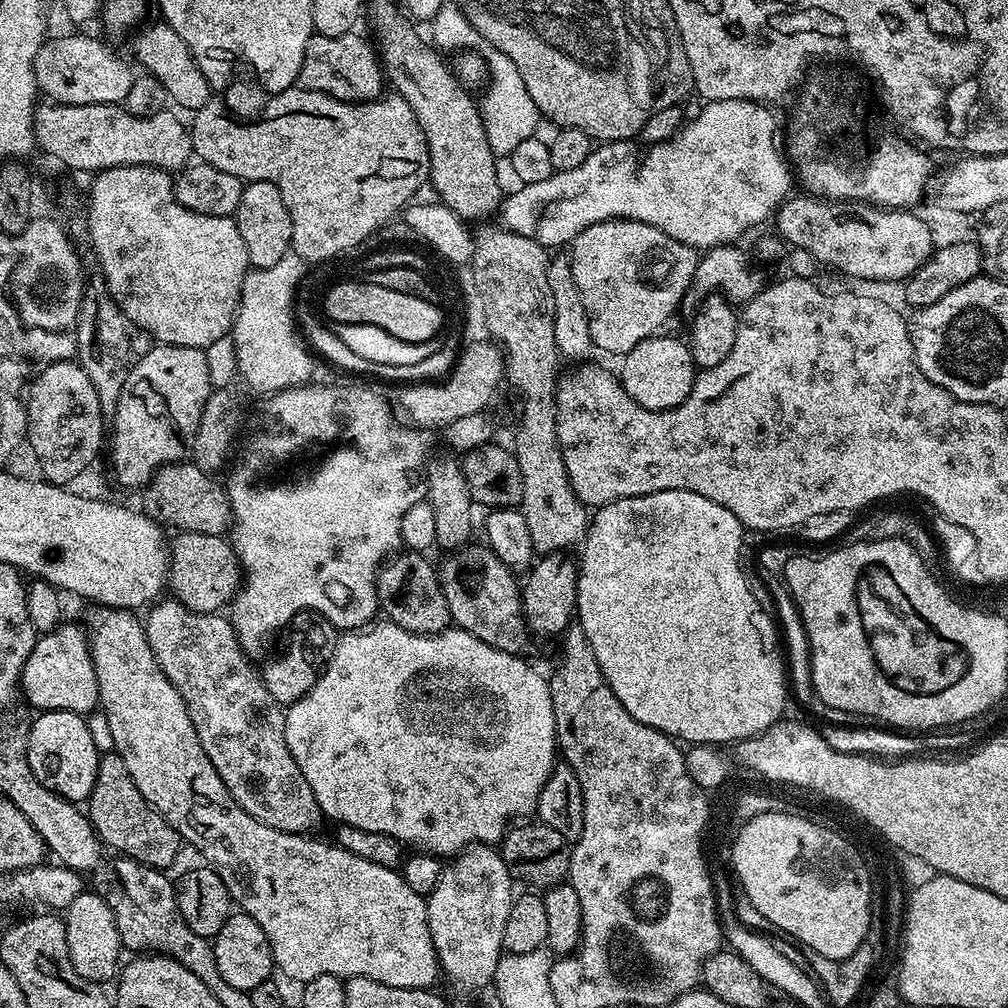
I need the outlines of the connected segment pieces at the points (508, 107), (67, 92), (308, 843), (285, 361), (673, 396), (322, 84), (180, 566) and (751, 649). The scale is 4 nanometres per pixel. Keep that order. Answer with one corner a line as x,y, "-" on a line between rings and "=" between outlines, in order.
455,6
441,8
439,14
436,15
434,27
436,27
434,44
441,53
479,54
482,57
486,69
486,77
488,76
488,93
482,98
479,97
480,117
484,120
486,138
490,142
492,153
498,158
508,158
523,141
535,137
538,132
536,127
542,124
538,106
534,106
534,98
530,98
530,90
526,90
526,82
522,82
522,74
518,74
518,66
514,66
514,62
510,62
510,58
506,58
506,54
502,54
497,48
493,48
489,40
482,38
482,34
478,34
478,30
472,28
472,23
=
56,36
45,39
32,63
37,89
57,104
119,104
130,94
134,79
127,66
92,36
=
88,606
86,608
88,609
84,612
82,624
88,633
88,648
92,651
94,672
100,687
99,707
106,713
106,722
110,722
110,734
114,734
115,751
119,752
122,762
126,762
126,770
130,770
130,778
134,778
142,798
146,798
146,802
150,802
163,814
164,821
177,832
185,845
193,844
208,859
205,861
216,869
226,886
226,890
238,905
239,911
244,912
250,918
254,918
254,922
258,922
258,926
262,926
262,934
266,934
266,938
270,942
273,965
277,969
285,971
286,974
290,974
291,977
305,982
318,978
322,974
330,974
341,978
350,976
374,978
386,986
398,986
399,988
431,989
436,976
441,975
441,968
439,959
435,954
434,944
431,941
430,927
427,926
425,897
418,895
414,890
410,890
410,886
405,882
403,875
395,868
374,866
374,862
366,862
366,858
358,858
354,854
350,854
335,842
323,844
320,840
311,840
313,837
308,834
279,832
262,822
258,822
258,818
246,814
246,810
242,810
242,806
238,806
238,802
234,802
234,798
230,794
230,790
226,790
222,778
218,778
218,770
214,770
210,758
206,758
206,754
198,742
194,722
190,722
186,702
182,698
182,694
178,694
178,690
170,682
170,678
166,678
166,674
160,669
154,650
144,633
141,617
136,617
139,615
127,608
106,608
103,606
=
252,268
244,276
240,305
232,321
230,341
236,351
236,368
240,376
256,392
275,394
286,388
298,388
313,379
316,364
309,345
298,331
294,301
298,292
280,288
280,278
269,268
=
657,334
647,336
629,352
623,353
618,371
620,384
634,398
638,406
646,406
651,412
676,408
692,392
692,383
698,375
697,365
692,358
692,349
687,343
672,336
=
353,30
341,36
312,35
306,42
299,87
324,92
349,104
375,101
379,97
376,95
386,88
386,77
377,49
373,45
371,48
358,33
=
184,530
173,540
171,537
166,588
182,607
190,612
219,613
235,596
237,587
236,552
224,536
=
666,490
645,496
622,498
595,509
582,541
584,553
578,556
575,615
594,650
594,658
606,682
614,690
618,702
622,702
622,706
639,724
664,732
680,742
689,740
687,743
692,746
731,745
733,742
749,740
759,732
765,732
785,715
784,703
788,700
788,692
790,696
790,684
784,681
784,660
780,657
779,646
776,645
777,625
774,620
772,625
771,618
760,609
760,604
744,577
744,568
740,565
740,547
744,544
744,535
744,525
738,522
738,518
734,518
734,514
730,514
730,510
726,510
726,506
718,506
718,502
702,498
702,494

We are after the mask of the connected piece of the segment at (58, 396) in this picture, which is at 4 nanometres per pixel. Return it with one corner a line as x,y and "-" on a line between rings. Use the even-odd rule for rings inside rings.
75,359
60,360
42,369
37,376
35,373
26,389
26,413
26,444
44,463
43,475
51,483
67,485
79,471
97,459
100,443
106,440
106,419
93,383

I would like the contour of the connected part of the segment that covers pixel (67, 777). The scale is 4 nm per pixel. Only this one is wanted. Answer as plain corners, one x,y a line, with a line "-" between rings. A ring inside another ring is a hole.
40,712
28,725
28,765
40,784
45,784
52,792
57,792
63,800
87,801
94,790
98,778
101,752
90,739
87,719
78,712

